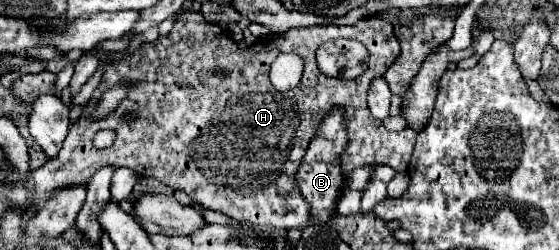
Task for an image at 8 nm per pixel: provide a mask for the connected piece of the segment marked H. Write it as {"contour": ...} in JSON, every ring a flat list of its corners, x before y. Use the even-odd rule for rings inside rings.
{"contour":[[380,16,358,20,352,26,294,28,282,34,282,38,260,38,244,50,214,22,176,20,168,36,160,36,156,42,142,42,132,56,106,66,104,80,88,102,94,110,108,86,130,80,134,88,104,120,88,120,92,112,86,106,82,118,70,128,58,158,48,160,30,176,28,184,36,192,34,202,44,202,58,186,86,184,102,164,114,164,132,168,140,176,156,178,174,190,184,190,200,208,218,210,256,228,268,232,304,228,310,212,294,182,294,174,310,138,334,104,342,104,348,112,350,142,342,154,344,174,368,164,388,164,394,170,408,170,414,150,414,130,390,132,380,120,372,118,366,106,366,94,372,82,370,72,356,80,344,80,320,74,316,66,316,48,324,40,356,30,372,30,374,40,390,40,390,44,376,42,376,76,382,76,398,56,398,42,392,34,392,24],[280,52,296,52,306,64,300,84,288,92,278,92,268,78,270,64],[126,112,134,112,138,118,124,124,122,116],[100,128,116,130,116,140,110,148,98,150,92,144]]}

